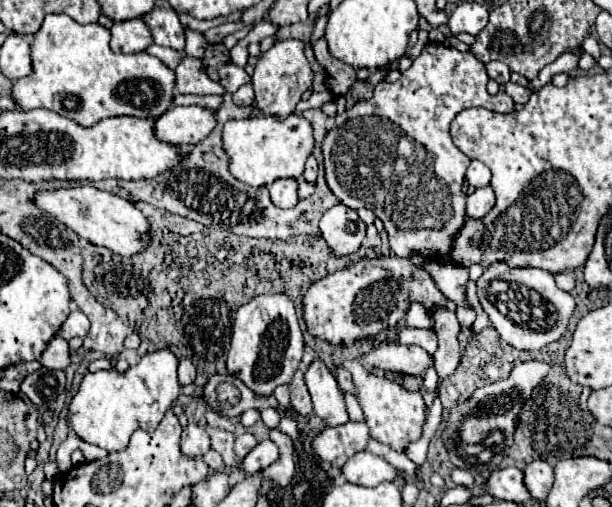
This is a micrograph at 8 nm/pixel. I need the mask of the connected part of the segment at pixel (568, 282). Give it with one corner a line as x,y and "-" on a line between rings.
565,270
565,272
559,272
559,274
553,274
553,278
555,278
557,286
559,286
561,290
565,290
565,292
569,292
569,290
575,286
573,274
571,274
569,270

